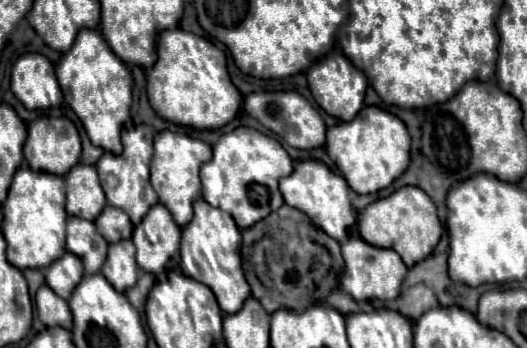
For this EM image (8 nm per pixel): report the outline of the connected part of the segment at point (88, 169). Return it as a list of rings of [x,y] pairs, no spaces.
[[[78,164],[70,174],[64,176],[66,182],[66,212],[78,218],[94,220],[106,206],[106,196],[98,182],[98,172],[90,164]]]

